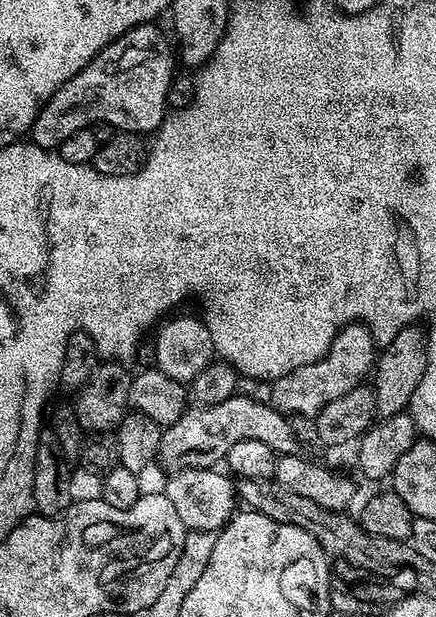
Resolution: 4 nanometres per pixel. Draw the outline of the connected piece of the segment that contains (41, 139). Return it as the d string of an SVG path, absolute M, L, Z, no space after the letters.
M146 24L143 26L136 26L135 28L131 28L123 36L116 38L113 43L111 43L111 45L104 46L104 48L100 50L100 52L97 53L95 57L93 57L90 62L88 62L88 64L86 64L86 66L84 66L84 68L75 75L74 78L64 82L61 87L53 93L51 100L47 100L45 107L43 107L43 109L41 109L35 116L33 126L27 132L28 137L39 148L56 151L58 148L61 148L57 146L63 145L64 142L67 141L68 138L76 132L76 130L81 130L84 128L84 126L93 126L96 124L96 122L106 122L107 125L113 126L109 128L116 128L121 132L136 132L142 136L148 135L148 130L149 133L156 131L157 127L160 126L167 117L167 109L165 110L165 105L167 105L169 102L169 85L171 85L173 82L173 58L175 62L175 54L171 49L170 39L168 42L168 40L165 39L163 35L161 35L161 30L159 27L157 27L157 24Z

